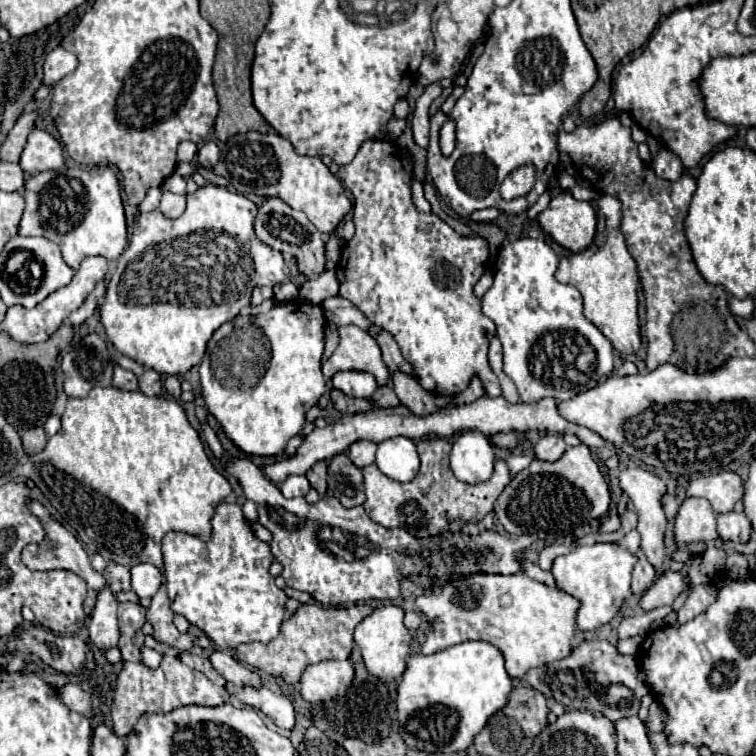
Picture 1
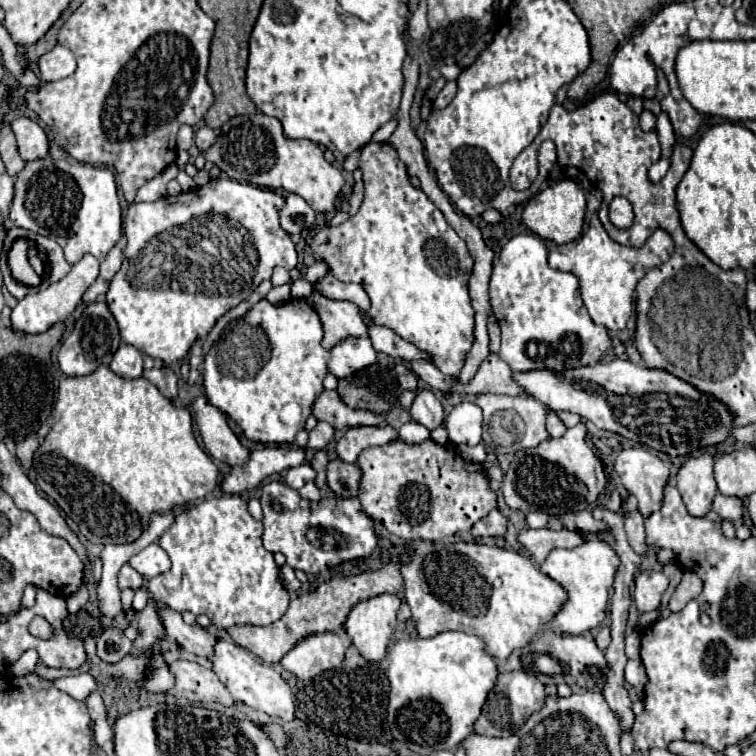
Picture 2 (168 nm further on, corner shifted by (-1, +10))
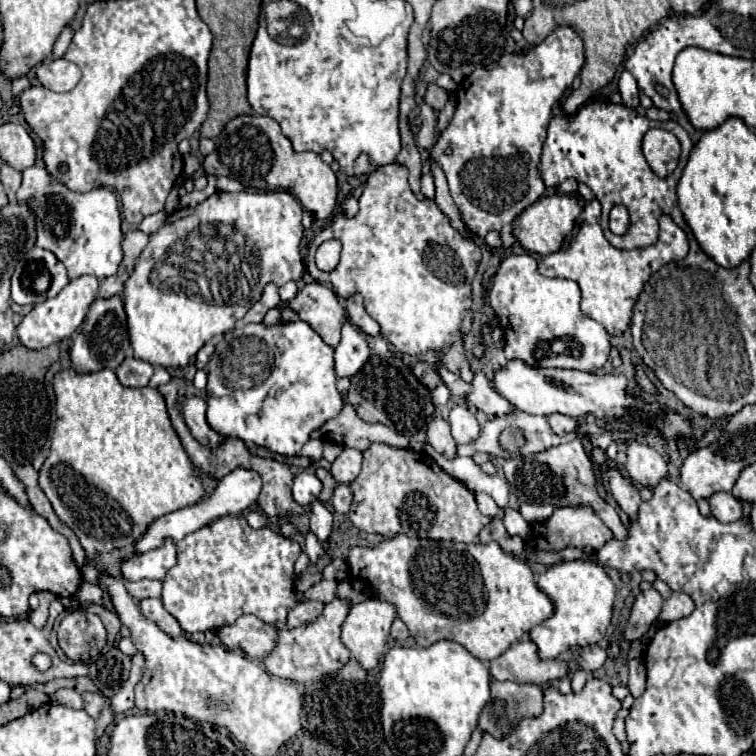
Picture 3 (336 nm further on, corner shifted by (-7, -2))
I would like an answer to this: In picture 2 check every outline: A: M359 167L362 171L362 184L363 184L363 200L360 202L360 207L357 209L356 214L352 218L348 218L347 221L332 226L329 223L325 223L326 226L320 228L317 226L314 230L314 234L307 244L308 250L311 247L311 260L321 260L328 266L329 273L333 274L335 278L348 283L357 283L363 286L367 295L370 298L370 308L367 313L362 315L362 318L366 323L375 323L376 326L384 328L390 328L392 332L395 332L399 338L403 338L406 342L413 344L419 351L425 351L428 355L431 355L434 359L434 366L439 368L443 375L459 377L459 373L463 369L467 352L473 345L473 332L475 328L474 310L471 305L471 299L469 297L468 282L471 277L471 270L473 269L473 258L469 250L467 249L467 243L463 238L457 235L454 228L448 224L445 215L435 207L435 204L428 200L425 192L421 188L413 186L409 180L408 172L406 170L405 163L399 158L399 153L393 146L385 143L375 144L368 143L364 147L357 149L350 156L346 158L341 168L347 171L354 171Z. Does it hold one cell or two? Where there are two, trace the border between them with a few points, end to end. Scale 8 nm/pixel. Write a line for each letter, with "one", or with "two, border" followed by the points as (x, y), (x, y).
A: one

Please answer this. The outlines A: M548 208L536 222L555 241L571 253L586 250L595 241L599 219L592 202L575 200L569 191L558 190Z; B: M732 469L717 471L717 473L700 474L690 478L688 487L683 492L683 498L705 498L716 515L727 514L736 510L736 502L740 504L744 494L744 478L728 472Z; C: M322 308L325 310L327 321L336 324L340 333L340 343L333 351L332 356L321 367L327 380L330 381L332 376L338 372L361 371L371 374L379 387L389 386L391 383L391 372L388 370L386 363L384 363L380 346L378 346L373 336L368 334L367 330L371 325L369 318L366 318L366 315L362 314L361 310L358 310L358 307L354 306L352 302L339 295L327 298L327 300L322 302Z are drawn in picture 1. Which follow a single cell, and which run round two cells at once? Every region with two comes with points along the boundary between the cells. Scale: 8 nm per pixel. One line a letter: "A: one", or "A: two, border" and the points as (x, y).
A: one
B: one
C: two, border (338, 326), (353, 323), (366, 331)

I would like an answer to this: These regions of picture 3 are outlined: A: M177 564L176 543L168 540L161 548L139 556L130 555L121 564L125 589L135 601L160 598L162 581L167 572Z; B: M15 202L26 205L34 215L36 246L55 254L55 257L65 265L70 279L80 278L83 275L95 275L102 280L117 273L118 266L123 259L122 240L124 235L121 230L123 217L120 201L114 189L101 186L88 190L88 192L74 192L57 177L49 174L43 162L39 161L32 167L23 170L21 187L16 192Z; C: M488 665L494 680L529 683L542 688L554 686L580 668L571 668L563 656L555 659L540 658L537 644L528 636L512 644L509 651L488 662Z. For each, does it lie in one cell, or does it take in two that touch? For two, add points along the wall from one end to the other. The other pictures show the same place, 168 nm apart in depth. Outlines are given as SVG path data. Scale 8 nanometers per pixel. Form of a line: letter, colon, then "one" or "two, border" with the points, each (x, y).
A: two, border (123, 580), (148, 578), (161, 581)
B: one
C: one

